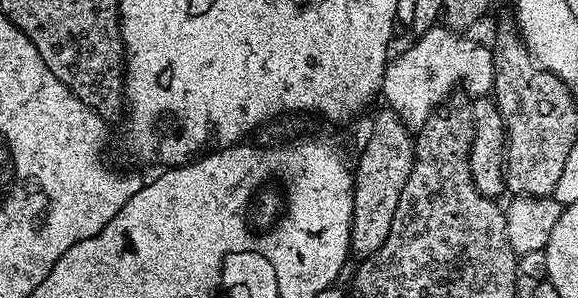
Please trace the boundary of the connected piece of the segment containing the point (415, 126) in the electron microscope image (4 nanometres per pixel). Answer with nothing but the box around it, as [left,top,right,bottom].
[381,25,495,130]

